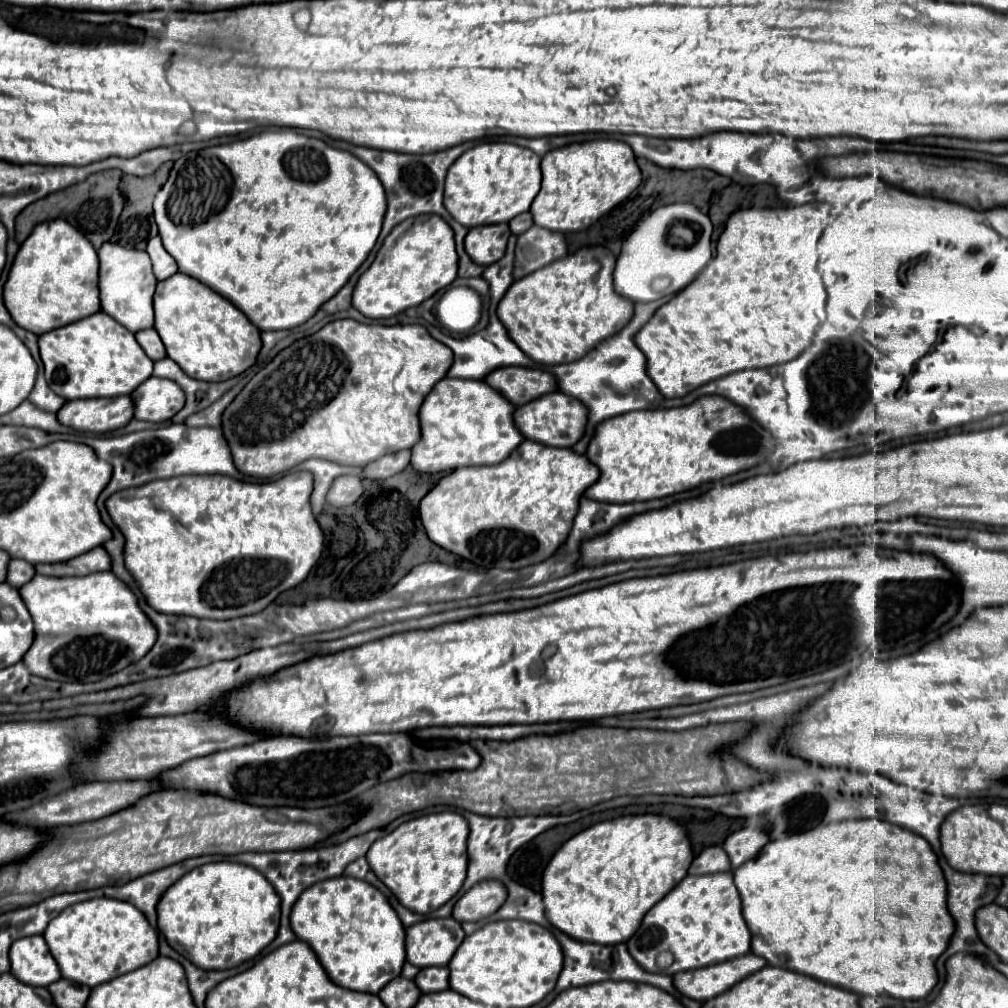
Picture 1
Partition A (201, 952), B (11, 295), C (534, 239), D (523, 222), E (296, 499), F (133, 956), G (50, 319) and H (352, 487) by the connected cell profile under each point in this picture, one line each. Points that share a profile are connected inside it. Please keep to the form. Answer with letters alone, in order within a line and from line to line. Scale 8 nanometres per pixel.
A
B G
C
D
E
F
H

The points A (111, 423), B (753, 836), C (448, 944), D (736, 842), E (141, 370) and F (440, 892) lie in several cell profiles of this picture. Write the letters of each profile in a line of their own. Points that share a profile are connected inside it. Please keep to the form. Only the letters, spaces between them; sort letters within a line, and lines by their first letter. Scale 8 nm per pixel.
A
B D
C
E
F

